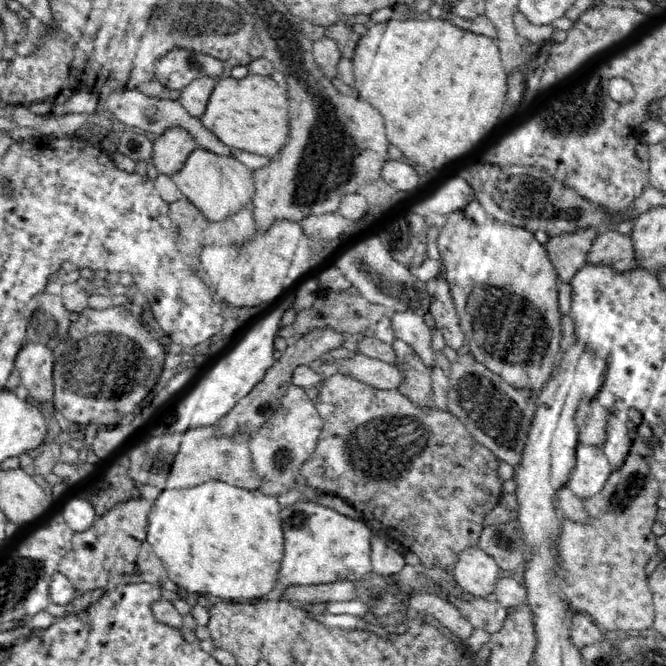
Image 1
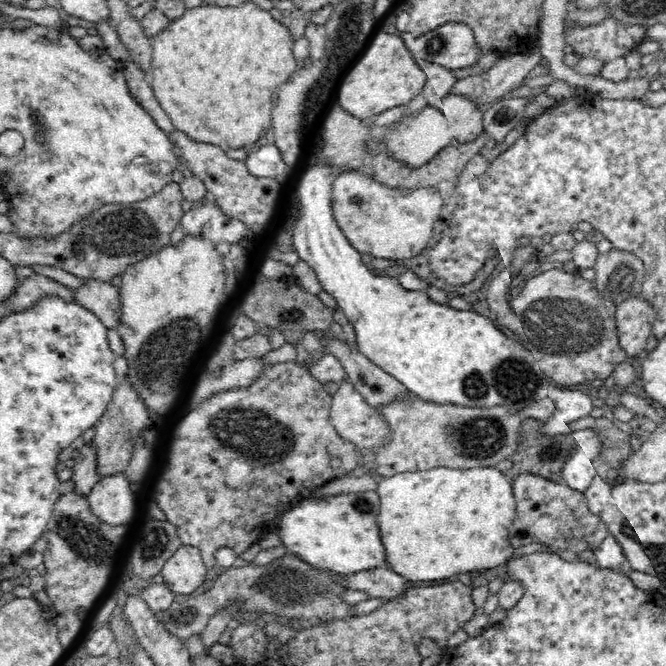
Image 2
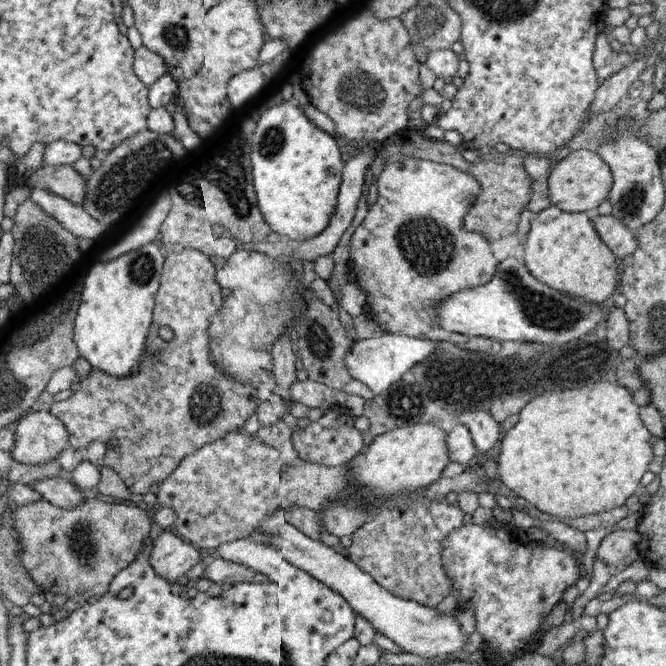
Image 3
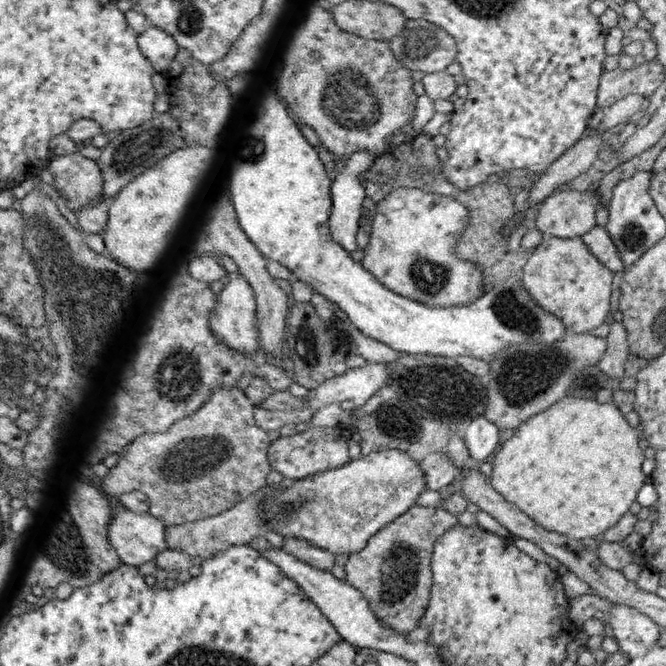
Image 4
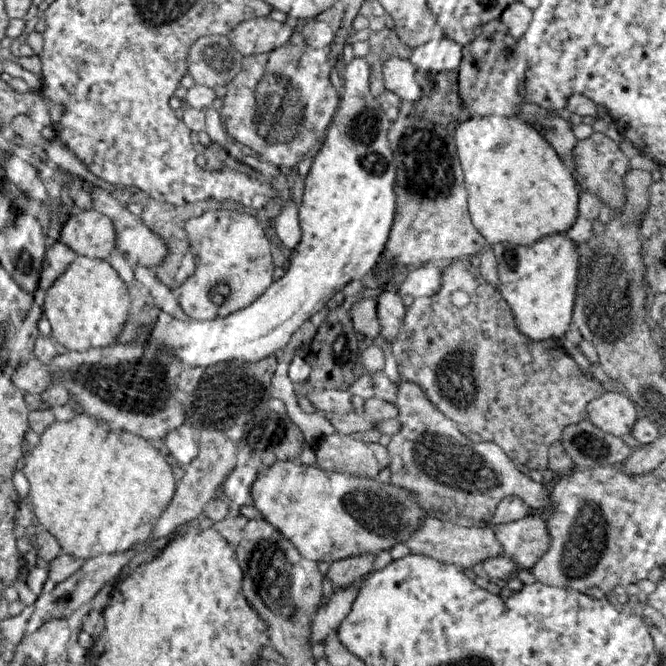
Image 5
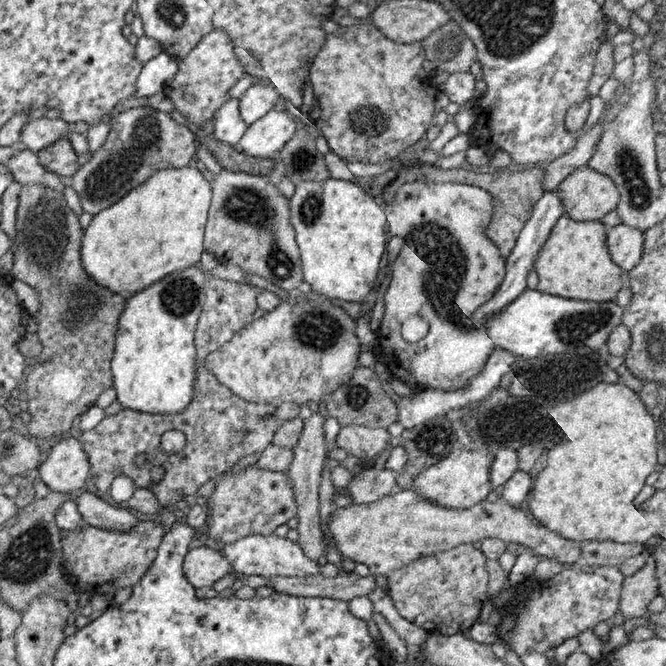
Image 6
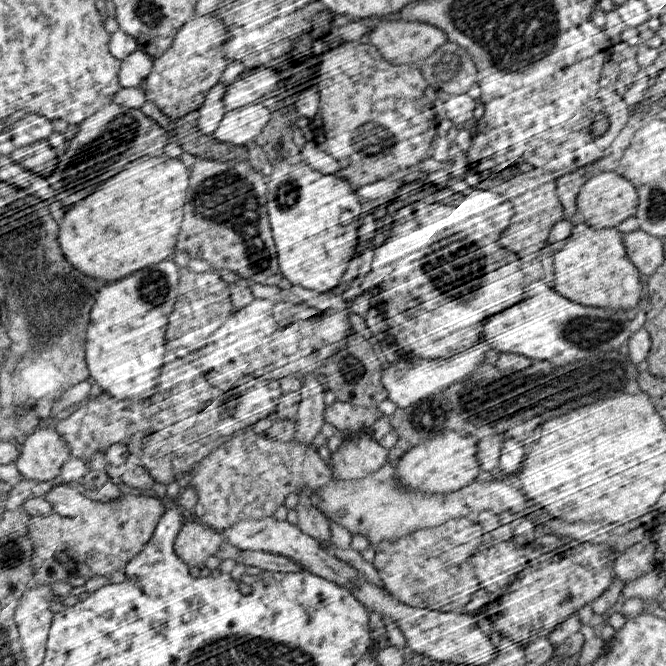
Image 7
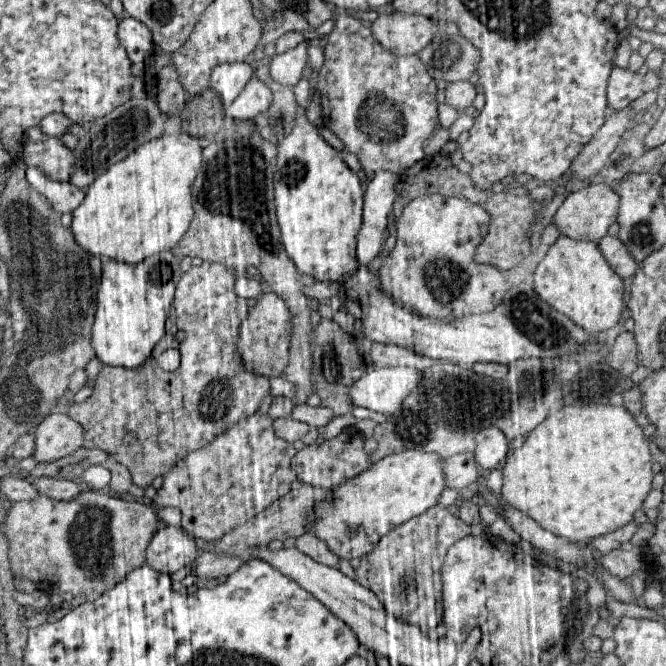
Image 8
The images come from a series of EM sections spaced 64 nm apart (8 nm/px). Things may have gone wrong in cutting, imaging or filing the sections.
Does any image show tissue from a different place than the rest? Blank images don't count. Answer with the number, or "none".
none

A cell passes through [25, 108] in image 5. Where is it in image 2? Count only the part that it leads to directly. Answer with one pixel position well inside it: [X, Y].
[610, 39]

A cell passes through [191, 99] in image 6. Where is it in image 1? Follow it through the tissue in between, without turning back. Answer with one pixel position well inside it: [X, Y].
[21, 498]

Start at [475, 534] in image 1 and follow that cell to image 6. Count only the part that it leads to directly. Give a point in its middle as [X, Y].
[220, 428]

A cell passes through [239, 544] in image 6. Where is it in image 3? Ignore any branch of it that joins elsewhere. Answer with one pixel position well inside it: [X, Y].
[418, 629]

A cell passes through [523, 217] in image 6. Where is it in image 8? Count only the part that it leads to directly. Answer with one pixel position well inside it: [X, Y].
[507, 243]

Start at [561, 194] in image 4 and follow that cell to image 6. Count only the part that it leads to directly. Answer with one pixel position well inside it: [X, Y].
[587, 195]

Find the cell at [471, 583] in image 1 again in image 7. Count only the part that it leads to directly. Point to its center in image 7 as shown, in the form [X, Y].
[45, 453]

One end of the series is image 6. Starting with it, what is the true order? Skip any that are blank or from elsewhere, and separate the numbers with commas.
6, 7, 3, 8, 4, 5, 2, 1

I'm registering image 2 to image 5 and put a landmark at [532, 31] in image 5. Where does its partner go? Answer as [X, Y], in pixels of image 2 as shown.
[588, 563]

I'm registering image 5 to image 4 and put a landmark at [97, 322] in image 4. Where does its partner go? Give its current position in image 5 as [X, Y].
[606, 288]

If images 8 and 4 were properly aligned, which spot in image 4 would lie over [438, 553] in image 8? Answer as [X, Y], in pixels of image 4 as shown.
[429, 549]

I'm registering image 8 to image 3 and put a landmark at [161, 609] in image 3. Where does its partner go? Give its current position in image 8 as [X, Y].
[167, 602]

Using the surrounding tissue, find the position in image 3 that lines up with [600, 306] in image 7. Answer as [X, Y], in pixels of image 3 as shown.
[579, 291]

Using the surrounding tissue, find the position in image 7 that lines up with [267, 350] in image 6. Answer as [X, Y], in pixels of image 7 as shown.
[244, 345]

